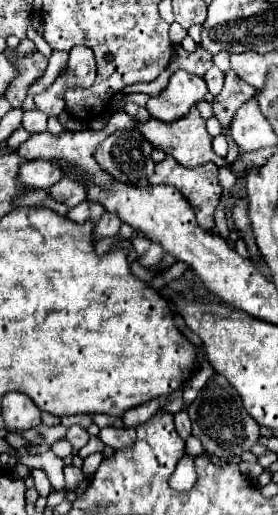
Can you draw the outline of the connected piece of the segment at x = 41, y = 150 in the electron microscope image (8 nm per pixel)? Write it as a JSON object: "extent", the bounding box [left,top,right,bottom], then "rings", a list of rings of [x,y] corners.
{"extent":[16,112,137,187],"rings":[[[116,112],[111,115],[108,124],[104,129],[100,131],[62,131],[60,135],[52,135],[50,131],[44,131],[44,133],[34,133],[26,143],[22,143],[16,153],[22,157],[22,159],[48,159],[48,161],[58,161],[62,165],[62,171],[64,173],[70,173],[70,169],[74,169],[74,173],[80,177],[84,173],[88,173],[88,179],[92,179],[94,183],[98,183],[100,187],[110,187],[112,183],[112,177],[106,175],[104,171],[100,171],[100,167],[94,163],[94,151],[96,147],[102,143],[102,139],[106,139],[108,135],[114,133],[117,130],[129,130],[137,127],[137,121],[132,119],[125,112]]]}

